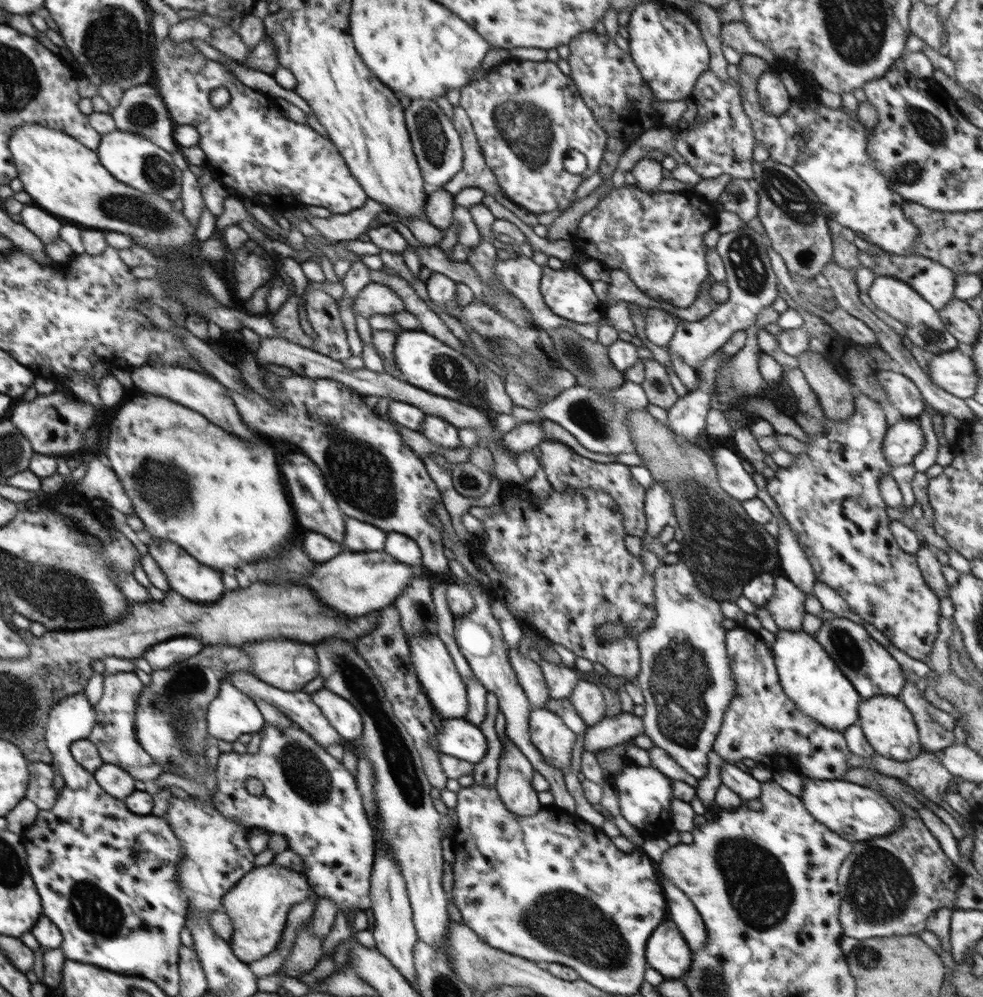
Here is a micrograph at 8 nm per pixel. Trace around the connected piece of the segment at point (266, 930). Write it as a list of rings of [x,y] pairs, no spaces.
[[[273,863],[255,866],[247,872],[222,897],[221,902],[221,910],[232,921],[233,933],[229,943],[234,956],[248,965],[271,954],[277,949],[277,944],[283,936],[283,928],[290,907],[306,902],[311,896],[316,896],[316,894],[307,882],[304,872],[278,867]]]

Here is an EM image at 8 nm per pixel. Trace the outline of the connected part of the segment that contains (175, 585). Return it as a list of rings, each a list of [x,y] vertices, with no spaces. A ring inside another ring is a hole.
[[[145,537],[145,543],[149,548],[149,555],[156,561],[159,569],[166,575],[166,580],[171,590],[181,594],[188,600],[200,603],[213,603],[227,590],[222,583],[222,574],[214,568],[210,568],[201,562],[198,562],[193,556],[190,556],[183,548],[170,540],[161,538]]]

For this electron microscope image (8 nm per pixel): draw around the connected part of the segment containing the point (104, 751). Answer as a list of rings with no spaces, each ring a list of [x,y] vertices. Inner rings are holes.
[[[120,672],[107,676],[104,694],[100,702],[94,706],[96,722],[87,741],[97,747],[99,757],[104,763],[119,766],[134,780],[148,782],[148,780],[158,778],[165,770],[142,749],[136,736],[134,711],[136,711],[136,701],[138,701],[138,694],[142,688],[143,684],[134,672]]]

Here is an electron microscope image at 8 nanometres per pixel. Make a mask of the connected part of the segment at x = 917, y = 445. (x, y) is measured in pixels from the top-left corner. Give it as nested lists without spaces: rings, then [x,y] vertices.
[[[904,419],[888,427],[883,442],[883,454],[891,468],[912,464],[914,457],[925,444],[921,425],[914,419]]]

